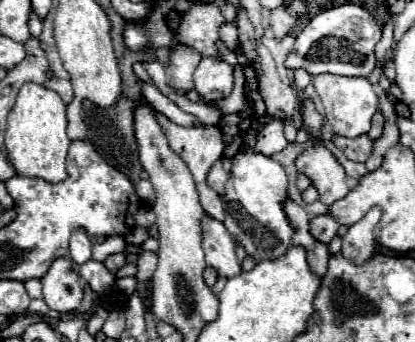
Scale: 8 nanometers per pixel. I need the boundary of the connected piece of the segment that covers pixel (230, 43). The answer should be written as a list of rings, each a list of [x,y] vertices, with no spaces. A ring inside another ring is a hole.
[[[225,23],[221,27],[219,35],[221,35],[221,41],[227,45],[227,49],[231,49],[231,51],[239,49],[239,35],[237,35],[237,27],[233,23]]]

